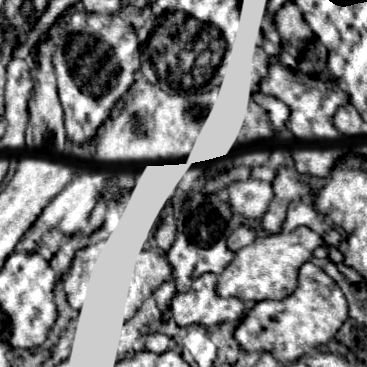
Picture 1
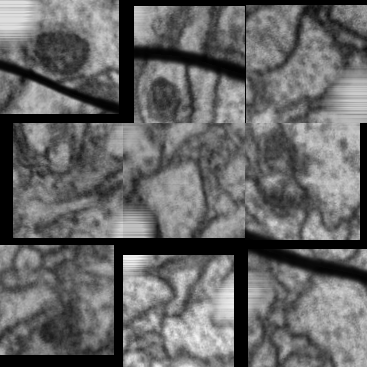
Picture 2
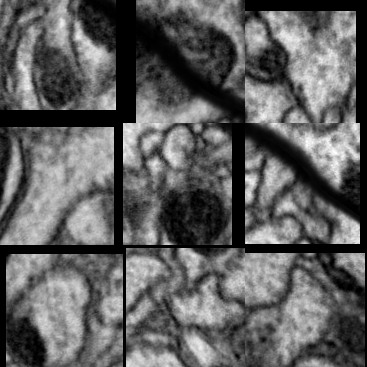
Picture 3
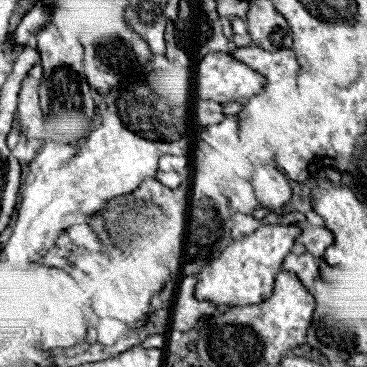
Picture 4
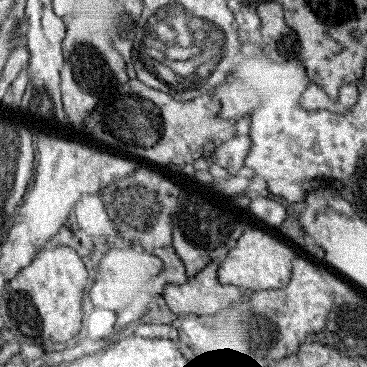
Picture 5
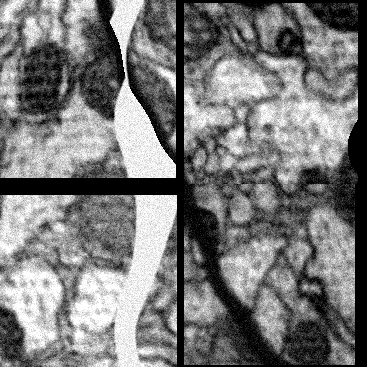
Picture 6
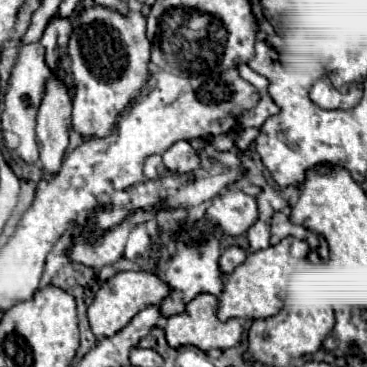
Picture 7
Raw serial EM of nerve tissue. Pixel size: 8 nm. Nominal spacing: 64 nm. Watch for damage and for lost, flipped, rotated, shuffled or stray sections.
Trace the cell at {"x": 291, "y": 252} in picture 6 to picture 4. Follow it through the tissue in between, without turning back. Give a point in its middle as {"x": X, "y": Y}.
{"x": 316, "y": 240}

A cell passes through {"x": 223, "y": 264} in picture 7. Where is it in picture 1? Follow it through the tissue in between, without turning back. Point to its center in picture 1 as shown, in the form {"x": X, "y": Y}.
{"x": 244, "y": 236}

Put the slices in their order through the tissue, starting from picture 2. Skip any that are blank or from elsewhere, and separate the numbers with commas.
2, 7, 1, 3, 5, 4, 6

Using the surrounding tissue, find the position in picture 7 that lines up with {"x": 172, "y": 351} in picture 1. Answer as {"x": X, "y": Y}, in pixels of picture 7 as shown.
{"x": 161, "y": 366}

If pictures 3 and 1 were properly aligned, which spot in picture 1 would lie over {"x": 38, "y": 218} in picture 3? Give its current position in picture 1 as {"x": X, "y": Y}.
{"x": 18, "y": 205}

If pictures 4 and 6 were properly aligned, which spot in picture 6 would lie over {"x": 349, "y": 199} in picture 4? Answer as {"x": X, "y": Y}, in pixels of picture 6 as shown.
{"x": 332, "y": 211}

